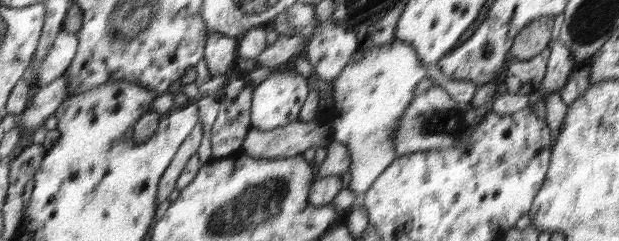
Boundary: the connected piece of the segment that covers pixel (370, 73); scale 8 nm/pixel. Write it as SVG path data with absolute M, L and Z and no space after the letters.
M393 39L391 44L383 44L369 50L358 50L351 56L349 62L339 72L337 78L333 79L333 129L332 139L341 145L347 146L350 153L351 165L349 173L351 175L350 189L355 193L365 193L372 187L385 172L390 168L392 161L396 159L395 144L392 135L398 126L399 117L405 109L409 109L415 99L415 86L427 77L429 67L421 64L420 55L417 54L416 47L411 46L397 39Z

